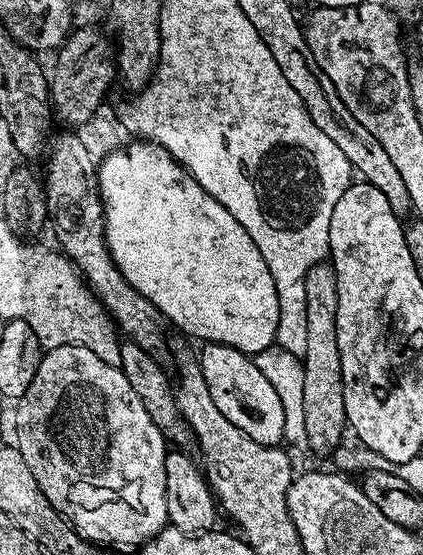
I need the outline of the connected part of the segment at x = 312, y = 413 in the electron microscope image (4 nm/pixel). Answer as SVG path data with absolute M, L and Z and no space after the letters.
M329 260L318 262L308 271L304 283L306 295L306 318L308 319L308 351L304 351L304 431L306 445L314 453L330 453L342 441L342 432L347 432L346 408L344 407L344 383L340 367L340 347L336 343L336 275Z

